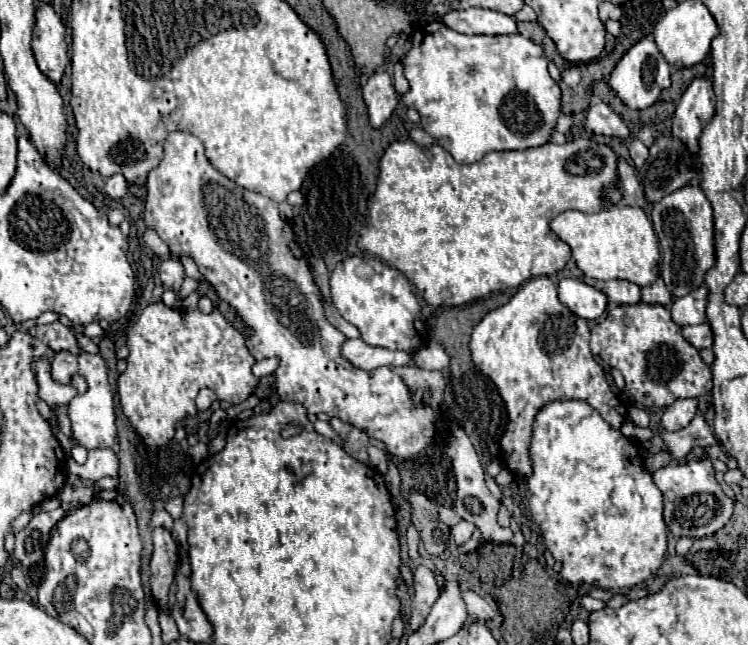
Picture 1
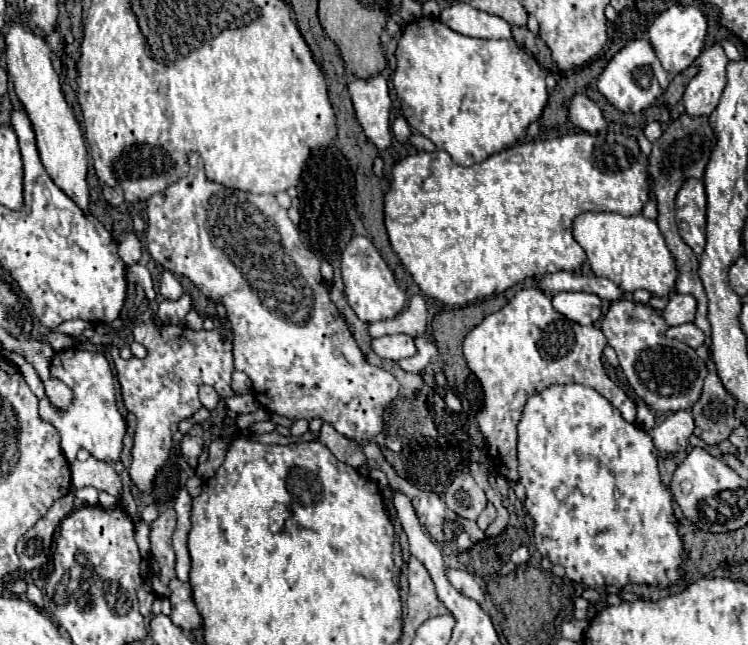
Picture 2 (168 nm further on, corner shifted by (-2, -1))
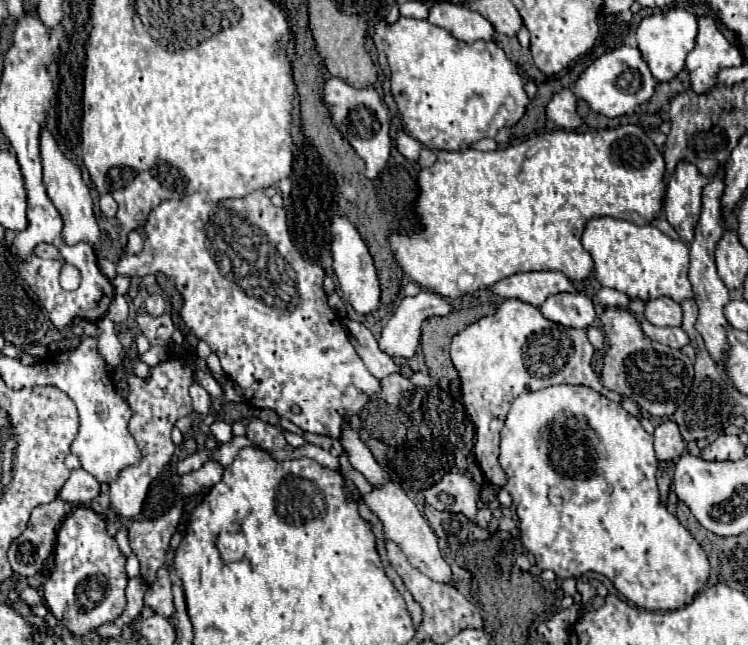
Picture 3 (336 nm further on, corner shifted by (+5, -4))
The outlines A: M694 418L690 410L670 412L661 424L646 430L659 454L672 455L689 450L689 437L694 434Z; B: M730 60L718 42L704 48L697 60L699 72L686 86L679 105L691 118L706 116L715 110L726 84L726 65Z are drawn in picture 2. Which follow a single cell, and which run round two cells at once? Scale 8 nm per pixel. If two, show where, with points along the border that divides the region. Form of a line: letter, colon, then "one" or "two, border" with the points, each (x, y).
A: one
B: one

